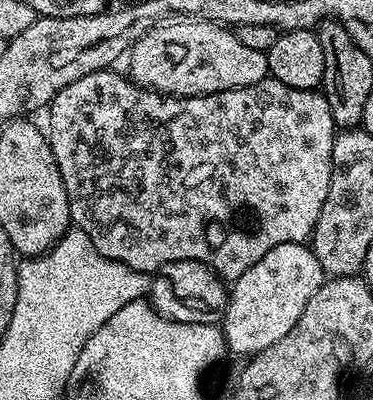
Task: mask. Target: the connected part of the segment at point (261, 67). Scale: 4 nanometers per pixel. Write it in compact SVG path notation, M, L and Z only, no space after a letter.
M168 20L145 32L129 51L130 77L148 90L158 90L168 96L192 98L198 94L216 94L222 90L257 84L268 77L267 55L262 49L250 46L238 38L234 29L217 22L198 20Z

